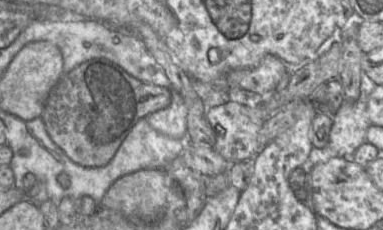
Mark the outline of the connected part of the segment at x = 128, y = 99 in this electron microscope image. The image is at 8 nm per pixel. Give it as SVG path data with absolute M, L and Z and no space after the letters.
M94 58L60 77L40 118L50 138L74 163L102 167L114 157L139 119L166 108L170 102L167 88L141 82L108 59Z

